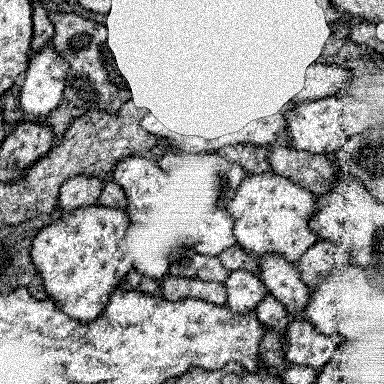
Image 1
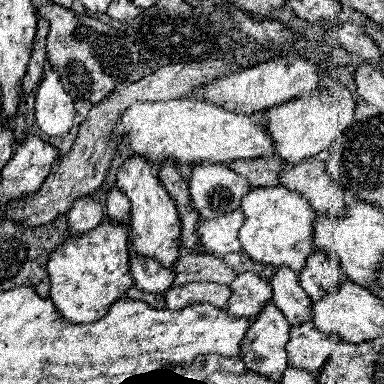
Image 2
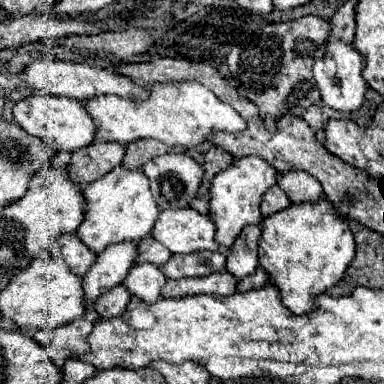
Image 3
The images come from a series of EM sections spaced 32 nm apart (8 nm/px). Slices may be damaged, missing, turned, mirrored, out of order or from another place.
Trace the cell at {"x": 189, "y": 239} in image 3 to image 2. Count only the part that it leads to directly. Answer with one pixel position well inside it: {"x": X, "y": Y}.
{"x": 220, "y": 236}

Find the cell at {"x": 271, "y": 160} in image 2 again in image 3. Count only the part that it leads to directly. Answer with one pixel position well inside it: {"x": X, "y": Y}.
{"x": 136, "y": 153}

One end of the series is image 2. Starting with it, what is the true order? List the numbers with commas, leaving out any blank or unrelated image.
2, 1, 3

